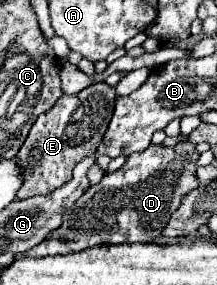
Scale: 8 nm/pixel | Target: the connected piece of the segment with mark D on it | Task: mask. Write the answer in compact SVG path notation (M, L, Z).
M187 140L173 146L173 148L163 148L163 146L149 146L149 150L143 150L141 154L131 154L123 168L119 168L113 174L105 174L103 180L95 186L89 186L85 194L65 210L63 214L63 224L49 234L41 244L37 244L33 250L29 250L31 258L41 258L41 256L55 256L55 254L67 254L71 250L83 250L95 244L123 244L123 242L141 242L149 244L155 242L161 236L161 230L167 226L171 214L181 206L183 196L187 196L191 190L199 186L199 180L195 176L197 172L197 158L199 154L195 152L195 144L189 144Z

